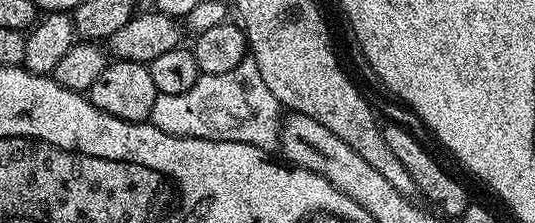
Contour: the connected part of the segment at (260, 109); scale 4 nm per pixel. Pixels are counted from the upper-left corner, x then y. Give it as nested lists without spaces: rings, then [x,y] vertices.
[[[251,59],[219,75],[201,73],[190,89],[177,95],[158,93],[149,116],[151,124],[167,135],[247,143],[266,151],[278,148],[282,120],[282,105],[271,95],[263,75],[259,75],[259,67]]]

